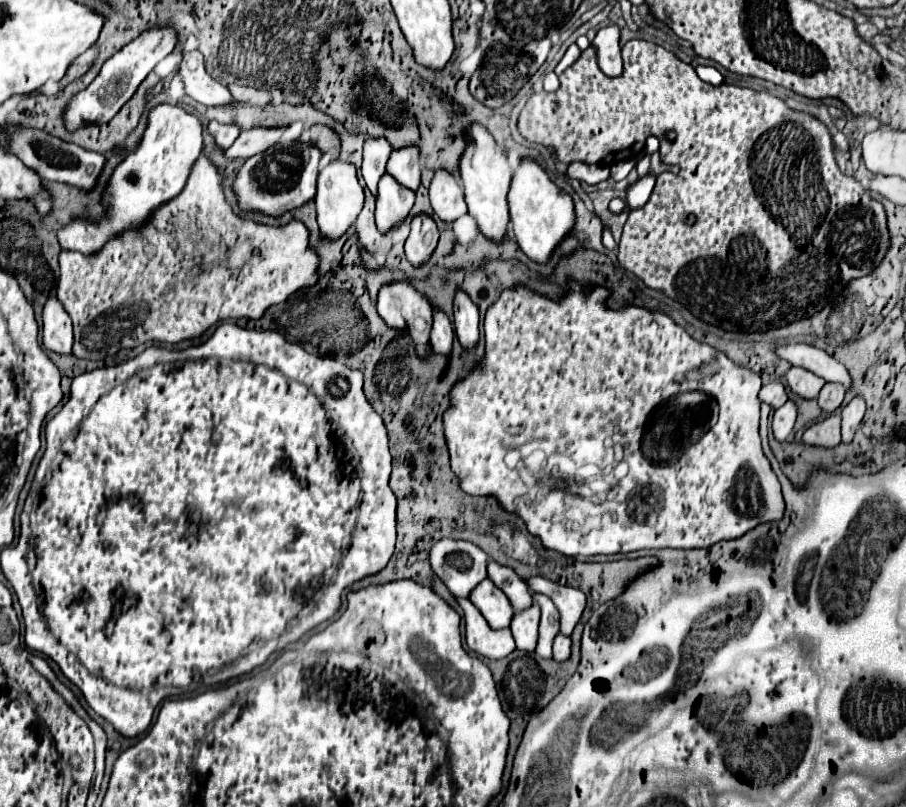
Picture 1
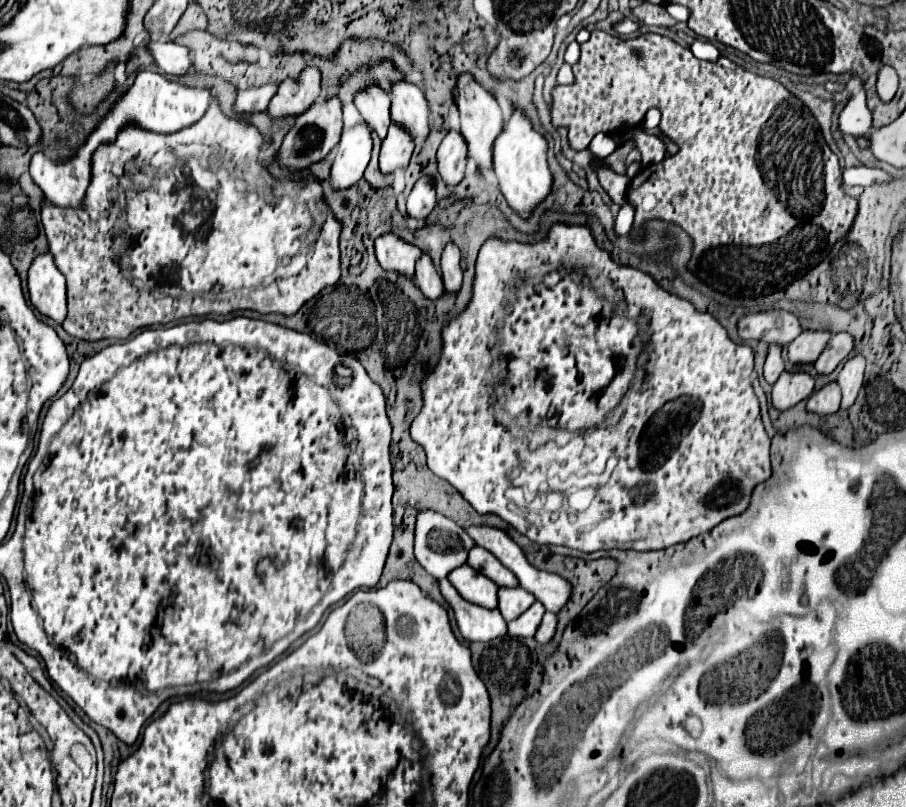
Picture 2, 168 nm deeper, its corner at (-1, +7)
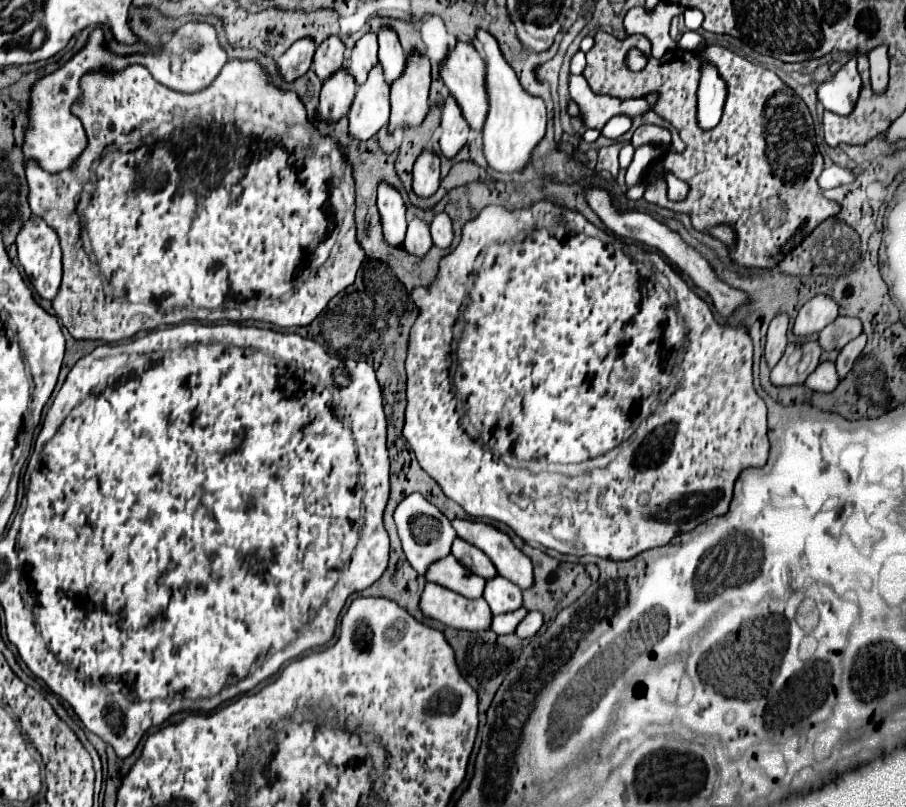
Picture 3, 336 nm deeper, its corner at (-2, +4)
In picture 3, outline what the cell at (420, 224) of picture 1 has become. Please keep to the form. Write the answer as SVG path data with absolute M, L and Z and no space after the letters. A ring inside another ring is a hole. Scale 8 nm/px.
M422 151L416 157L412 175L414 175L412 187L414 187L416 195L420 195L420 197L434 195L434 191L438 189L438 183L440 183L440 159L438 159L438 155L434 155L432 151Z

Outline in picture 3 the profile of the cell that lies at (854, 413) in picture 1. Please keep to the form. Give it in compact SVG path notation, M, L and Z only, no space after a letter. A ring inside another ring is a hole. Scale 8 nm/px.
M860 333L856 339L852 339L848 345L844 345L844 349L840 349L838 359L836 359L836 369L838 369L840 377L846 377L846 373L852 369L854 361L860 357L864 345L866 345L866 335Z

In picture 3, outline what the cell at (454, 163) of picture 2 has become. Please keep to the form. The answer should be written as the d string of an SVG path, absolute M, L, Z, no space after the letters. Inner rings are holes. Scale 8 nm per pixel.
M444 95L444 107L442 107L442 123L440 123L440 149L446 157L454 157L462 145L468 141L468 121L464 119L460 105L452 95Z

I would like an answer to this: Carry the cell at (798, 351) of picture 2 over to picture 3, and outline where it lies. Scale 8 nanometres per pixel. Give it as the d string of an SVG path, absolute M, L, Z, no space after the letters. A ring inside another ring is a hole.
M814 295L808 299L796 317L794 333L800 335L814 335L820 333L828 323L832 323L838 317L838 303L828 295Z

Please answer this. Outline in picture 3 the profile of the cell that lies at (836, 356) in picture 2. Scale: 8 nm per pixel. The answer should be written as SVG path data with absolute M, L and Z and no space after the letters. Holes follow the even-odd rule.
M838 315L834 323L830 323L828 327L824 327L824 331L820 331L818 341L826 351L842 349L850 339L858 337L858 333L862 333L862 323L856 317Z

